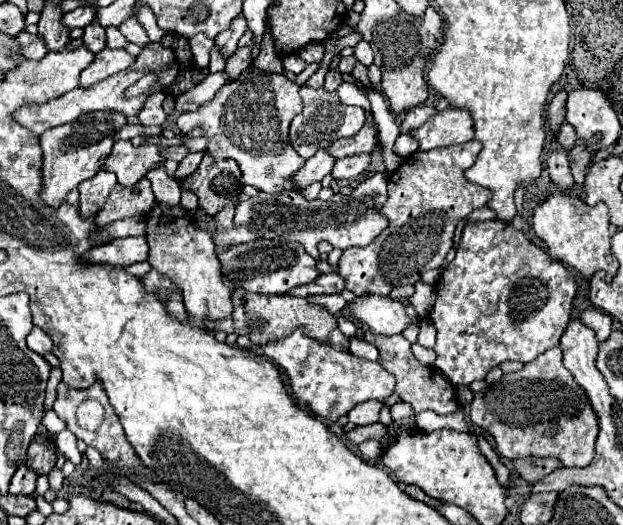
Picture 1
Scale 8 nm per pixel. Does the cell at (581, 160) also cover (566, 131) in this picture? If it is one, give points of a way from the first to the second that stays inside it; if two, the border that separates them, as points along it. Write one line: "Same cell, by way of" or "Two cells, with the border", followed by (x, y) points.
Two cells, with the border (568, 152), (571, 149), (575, 148), (576, 142), (578, 142), (578, 140)

